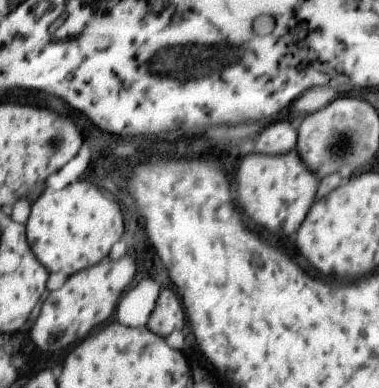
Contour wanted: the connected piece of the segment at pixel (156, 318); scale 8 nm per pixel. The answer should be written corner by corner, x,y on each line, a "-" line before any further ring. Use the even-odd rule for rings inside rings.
168,288
160,290
146,328
152,330
154,334
166,336
172,330
180,330
182,324
184,324
184,314
182,314
182,308
180,308
178,298

